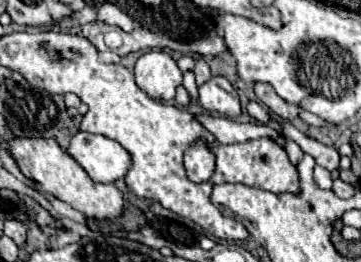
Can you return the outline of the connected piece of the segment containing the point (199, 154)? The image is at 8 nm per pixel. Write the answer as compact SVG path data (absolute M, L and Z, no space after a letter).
M201 142L193 144L185 152L185 170L193 182L205 182L213 174L213 168L215 168L215 156Z

